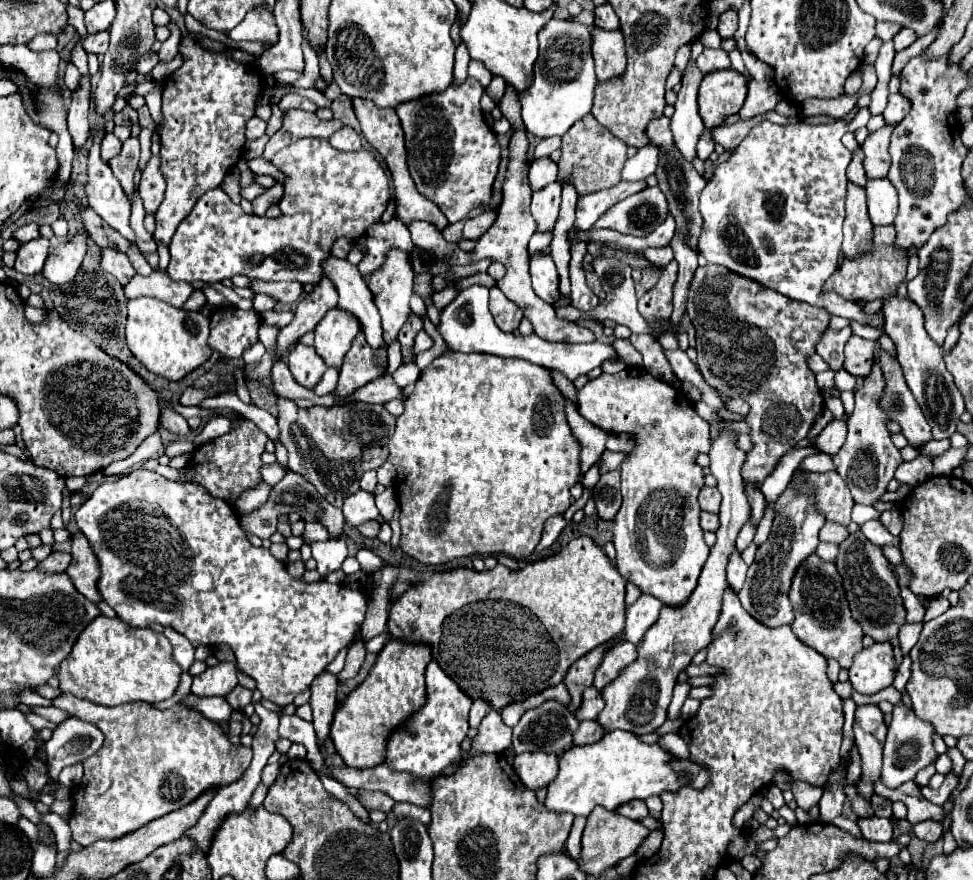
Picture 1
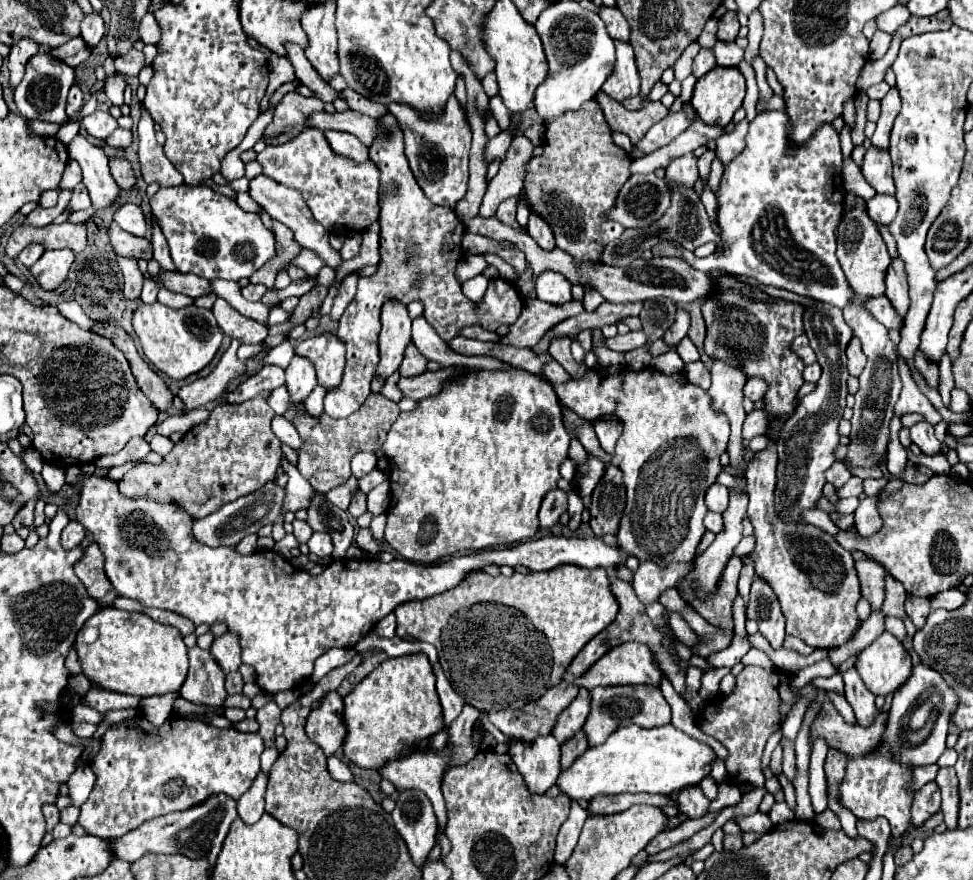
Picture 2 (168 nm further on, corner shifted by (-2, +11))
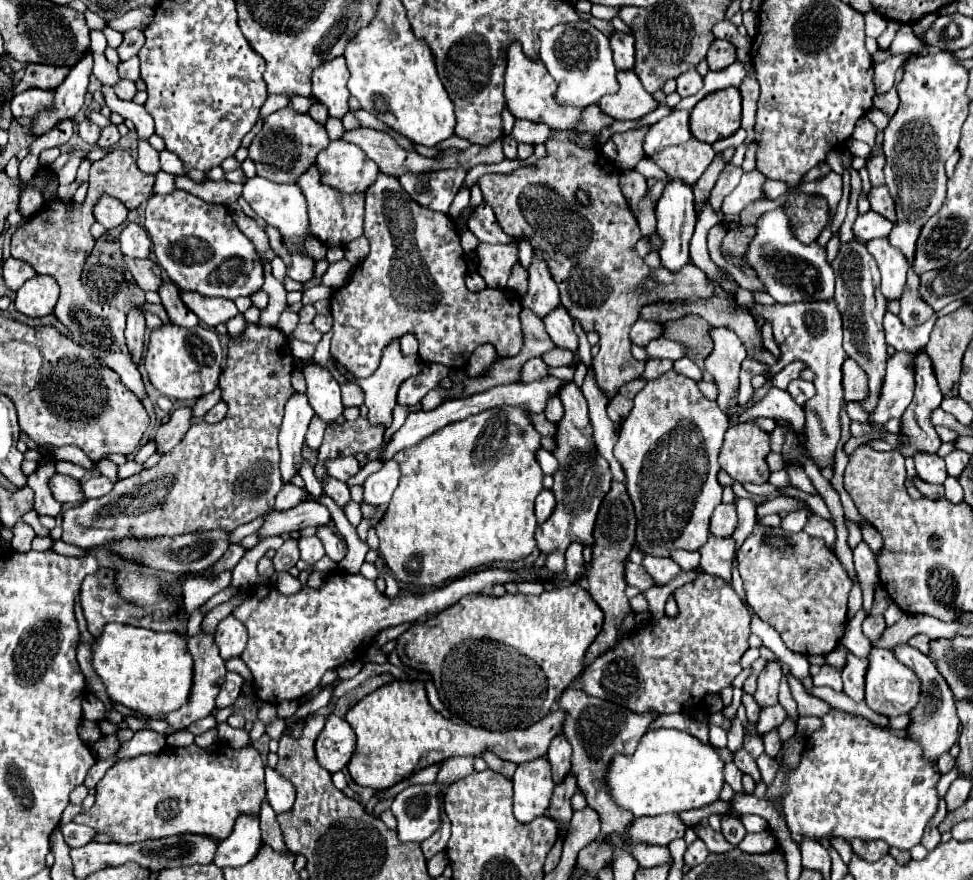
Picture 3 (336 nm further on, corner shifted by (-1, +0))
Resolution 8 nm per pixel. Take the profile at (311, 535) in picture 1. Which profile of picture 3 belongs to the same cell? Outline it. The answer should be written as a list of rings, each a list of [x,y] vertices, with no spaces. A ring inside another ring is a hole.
[[[287,540],[275,554],[273,558],[273,568],[277,572],[285,572],[289,568],[293,568],[299,560],[299,548],[297,548],[297,540]]]

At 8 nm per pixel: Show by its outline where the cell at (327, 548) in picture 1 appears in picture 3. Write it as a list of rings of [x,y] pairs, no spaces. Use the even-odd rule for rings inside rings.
[[[301,536],[299,540],[299,552],[301,552],[301,560],[309,562],[309,564],[315,564],[317,560],[321,560],[325,556],[325,550],[323,550],[323,544],[317,536]]]

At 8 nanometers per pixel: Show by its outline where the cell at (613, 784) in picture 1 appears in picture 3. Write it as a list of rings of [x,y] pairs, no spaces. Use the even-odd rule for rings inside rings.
[[[683,730],[647,732],[633,756],[617,754],[607,772],[611,798],[631,810],[637,818],[665,812],[685,812],[703,808],[719,800],[723,788],[723,760],[711,744],[701,744]]]

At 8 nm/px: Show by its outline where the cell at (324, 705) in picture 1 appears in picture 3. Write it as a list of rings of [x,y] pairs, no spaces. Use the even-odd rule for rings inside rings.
[[[331,714],[327,718],[323,732],[315,742],[319,764],[327,772],[335,774],[349,764],[353,750],[355,750],[355,732],[349,728],[349,724],[343,718]]]

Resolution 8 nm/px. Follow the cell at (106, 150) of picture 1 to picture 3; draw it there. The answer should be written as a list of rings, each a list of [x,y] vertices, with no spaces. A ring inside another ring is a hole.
[[[87,118],[79,124],[79,136],[81,136],[87,144],[91,144],[91,146],[97,142],[97,138],[99,138],[99,130],[101,130],[101,128],[95,126],[95,124],[93,124],[91,120],[87,120]]]

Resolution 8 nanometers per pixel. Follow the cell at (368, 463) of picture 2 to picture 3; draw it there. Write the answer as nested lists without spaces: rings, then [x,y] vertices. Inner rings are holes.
[[[337,456],[335,460],[327,460],[327,464],[323,464],[327,468],[327,474],[347,482],[351,476],[355,476],[359,472],[359,462],[355,456]]]

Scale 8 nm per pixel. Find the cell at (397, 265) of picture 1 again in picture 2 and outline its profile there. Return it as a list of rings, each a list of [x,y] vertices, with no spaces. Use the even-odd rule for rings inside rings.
[[[386,301],[382,307],[382,333],[380,333],[380,365],[376,375],[390,377],[404,357],[404,349],[412,341],[410,315],[404,303]]]

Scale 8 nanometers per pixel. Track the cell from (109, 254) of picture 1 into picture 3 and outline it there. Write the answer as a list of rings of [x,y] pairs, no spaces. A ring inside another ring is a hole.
[[[139,308],[129,310],[127,314],[127,328],[125,328],[125,340],[127,348],[131,352],[131,358],[139,366],[141,354],[143,354],[143,334],[145,334],[145,318]]]

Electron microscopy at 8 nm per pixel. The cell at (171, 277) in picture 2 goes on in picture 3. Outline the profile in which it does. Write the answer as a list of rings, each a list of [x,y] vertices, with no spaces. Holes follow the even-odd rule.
[[[181,292],[181,300],[189,310],[193,310],[199,316],[201,322],[205,322],[211,328],[239,314],[237,306],[231,300],[223,300],[223,298],[205,298],[205,296],[197,296],[195,292]]]

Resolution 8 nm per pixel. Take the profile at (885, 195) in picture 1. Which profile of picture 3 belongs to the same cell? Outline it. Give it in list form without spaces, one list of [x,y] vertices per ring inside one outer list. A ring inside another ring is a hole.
[[[869,210],[867,214],[857,216],[857,220],[853,224],[853,234],[855,234],[855,238],[859,242],[865,244],[865,242],[869,242],[873,238],[889,236],[891,228],[893,228],[893,224],[887,218],[883,218],[879,214],[875,214],[873,210]]]

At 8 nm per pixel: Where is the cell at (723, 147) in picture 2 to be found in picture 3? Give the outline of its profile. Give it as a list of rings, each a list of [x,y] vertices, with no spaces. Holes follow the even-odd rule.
[[[727,164],[727,166],[723,168],[723,172],[721,172],[715,188],[711,190],[711,196],[709,196],[709,204],[711,204],[711,208],[713,208],[715,212],[721,210],[723,198],[737,188],[737,184],[739,184],[739,180],[741,180],[741,174],[743,174],[743,170],[741,170],[741,168],[735,168],[735,166],[731,166],[731,164]]]

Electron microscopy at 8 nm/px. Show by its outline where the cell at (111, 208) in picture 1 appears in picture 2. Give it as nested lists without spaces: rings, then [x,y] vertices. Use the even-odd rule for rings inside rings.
[[[124,203],[116,213],[114,221],[128,233],[144,237],[146,235],[146,219],[142,215],[142,209],[134,203]]]

